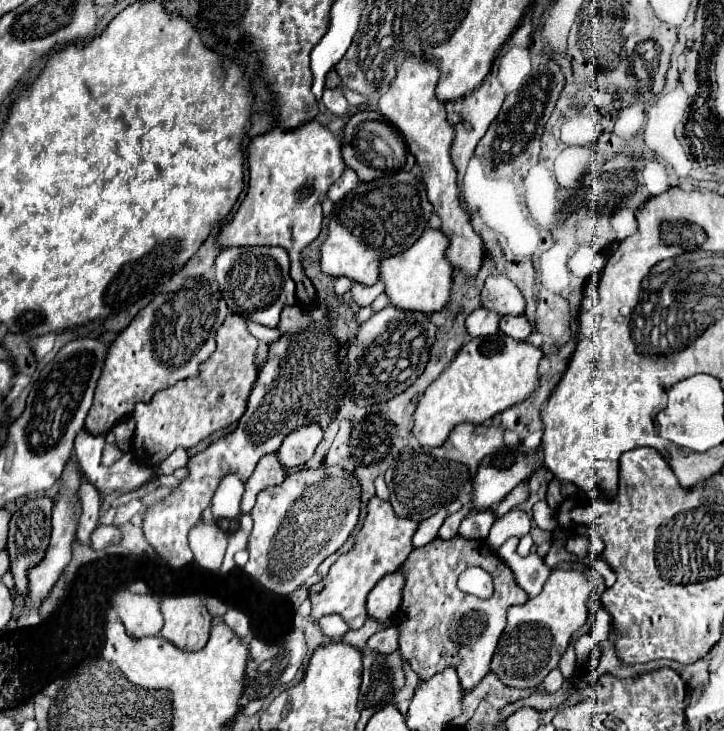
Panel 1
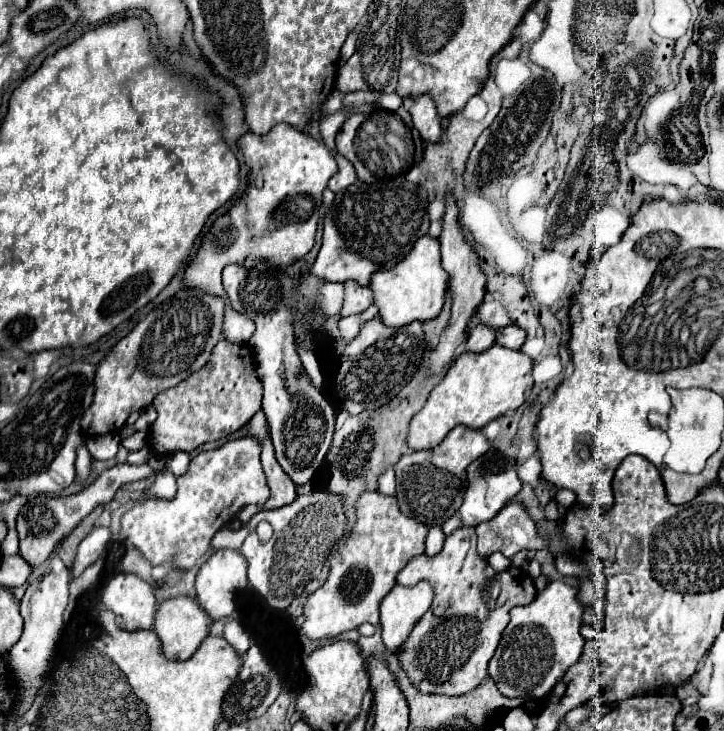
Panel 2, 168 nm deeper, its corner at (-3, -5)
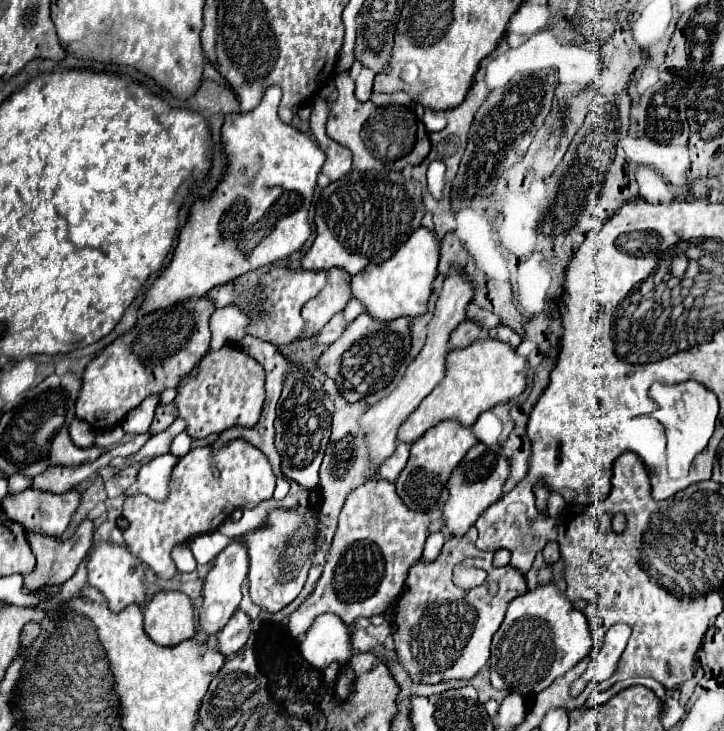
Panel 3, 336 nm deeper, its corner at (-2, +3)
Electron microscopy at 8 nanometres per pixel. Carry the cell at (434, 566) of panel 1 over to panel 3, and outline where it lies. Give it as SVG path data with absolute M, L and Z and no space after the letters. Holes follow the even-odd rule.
M474 526L462 538L450 536L440 556L434 562L428 564L420 560L416 566L412 566L404 590L396 600L394 622L392 622L394 646L404 670L416 682L438 684L442 680L452 680L452 678L470 680L472 676L476 676L478 670L490 658L490 642L494 632L500 628L504 620L508 602L516 596L526 594L524 574L520 574L512 566L494 568L492 552L480 552L474 546L474 540L476 540ZM458 562L486 570L490 580L494 578L500 582L498 594L490 596L486 592L486 586L472 588L472 590L462 590L454 586L452 568ZM490 602L496 604L496 610ZM480 616L484 616L482 618L484 622L480 622Z

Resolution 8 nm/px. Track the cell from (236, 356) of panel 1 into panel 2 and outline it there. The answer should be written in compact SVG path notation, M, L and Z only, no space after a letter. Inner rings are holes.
M229 340L217 342L207 364L199 372L193 372L189 378L181 380L175 388L169 388L157 394L151 406L157 410L157 420L149 428L147 442L149 442L151 452L163 458L171 456L173 452L191 452L203 446L205 442L219 440L223 436L237 432L243 424L247 424L261 410L261 382L257 382L253 350L249 350L247 344L233 344Z

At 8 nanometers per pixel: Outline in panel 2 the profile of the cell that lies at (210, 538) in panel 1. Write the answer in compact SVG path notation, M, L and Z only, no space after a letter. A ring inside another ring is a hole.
M215 550L199 568L195 578L195 590L199 604L211 616L211 620L225 618L235 610L235 592L247 586L247 560L239 550Z

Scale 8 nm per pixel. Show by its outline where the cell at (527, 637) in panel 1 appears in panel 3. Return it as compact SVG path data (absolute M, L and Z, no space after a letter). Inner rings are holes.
M544 584L536 590L526 592L510 602L506 618L500 630L492 640L492 656L490 656L490 680L498 690L526 694L538 694L548 688L556 678L564 676L574 664L578 664L592 650L592 634L586 616L572 606L572 602L556 588L556 584Z

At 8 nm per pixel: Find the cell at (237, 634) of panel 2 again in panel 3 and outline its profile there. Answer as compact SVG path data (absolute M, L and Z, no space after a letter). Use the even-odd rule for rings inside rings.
M238 610L230 622L224 626L224 630L218 634L218 652L224 658L234 656L238 650L244 648L244 644L248 642L252 632L252 624L250 624L250 616L242 610Z

